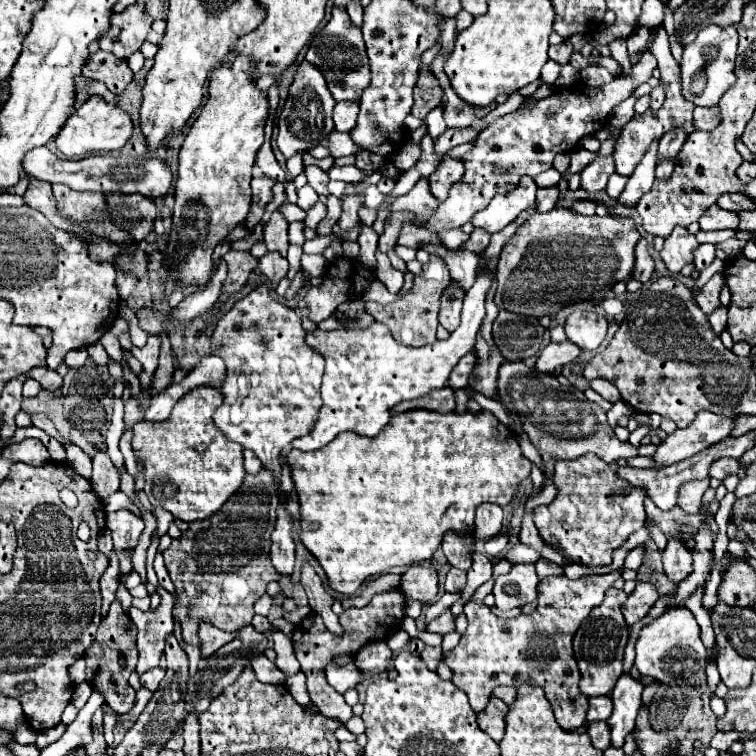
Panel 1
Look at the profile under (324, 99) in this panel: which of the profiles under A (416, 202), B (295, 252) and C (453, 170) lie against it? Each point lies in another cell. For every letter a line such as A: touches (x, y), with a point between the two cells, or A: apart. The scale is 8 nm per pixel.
A: apart
B: apart
C: apart

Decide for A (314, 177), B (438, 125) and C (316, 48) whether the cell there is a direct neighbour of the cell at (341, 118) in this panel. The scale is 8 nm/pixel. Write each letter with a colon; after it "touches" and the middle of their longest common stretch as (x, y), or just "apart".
A: apart
B: apart
C: touches (347, 100)

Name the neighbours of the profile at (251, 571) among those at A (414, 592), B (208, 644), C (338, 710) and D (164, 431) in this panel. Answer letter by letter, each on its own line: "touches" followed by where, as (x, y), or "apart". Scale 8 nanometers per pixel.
A: apart
B: touches (211, 624)
C: apart
D: touches (223, 505)

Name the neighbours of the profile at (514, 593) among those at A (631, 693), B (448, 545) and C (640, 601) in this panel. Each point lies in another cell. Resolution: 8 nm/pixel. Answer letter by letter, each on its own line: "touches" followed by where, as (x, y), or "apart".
A: apart
B: apart
C: apart

